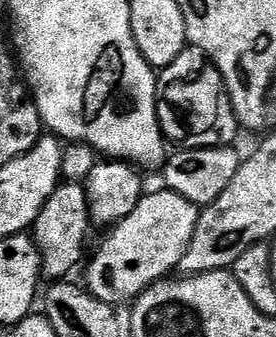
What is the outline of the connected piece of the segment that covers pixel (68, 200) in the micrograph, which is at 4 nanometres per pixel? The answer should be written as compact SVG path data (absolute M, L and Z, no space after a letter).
M60 182L53 197L45 201L45 209L41 209L33 228L33 238L41 257L43 275L49 277L48 280L66 280L70 276L67 274L79 262L84 262L83 250L87 247L87 230L92 230L92 227L86 186L83 183Z

